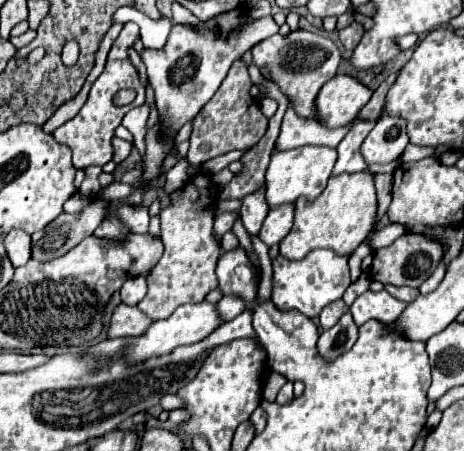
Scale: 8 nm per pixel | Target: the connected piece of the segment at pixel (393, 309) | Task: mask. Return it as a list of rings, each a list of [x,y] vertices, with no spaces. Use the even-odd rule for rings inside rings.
[[[385,290],[381,292],[363,292],[361,296],[357,296],[357,300],[351,306],[351,314],[357,326],[365,324],[371,318],[377,318],[381,322],[393,322],[401,316],[401,310],[405,310],[407,302],[401,302],[397,298],[393,298],[391,294],[387,294]]]

